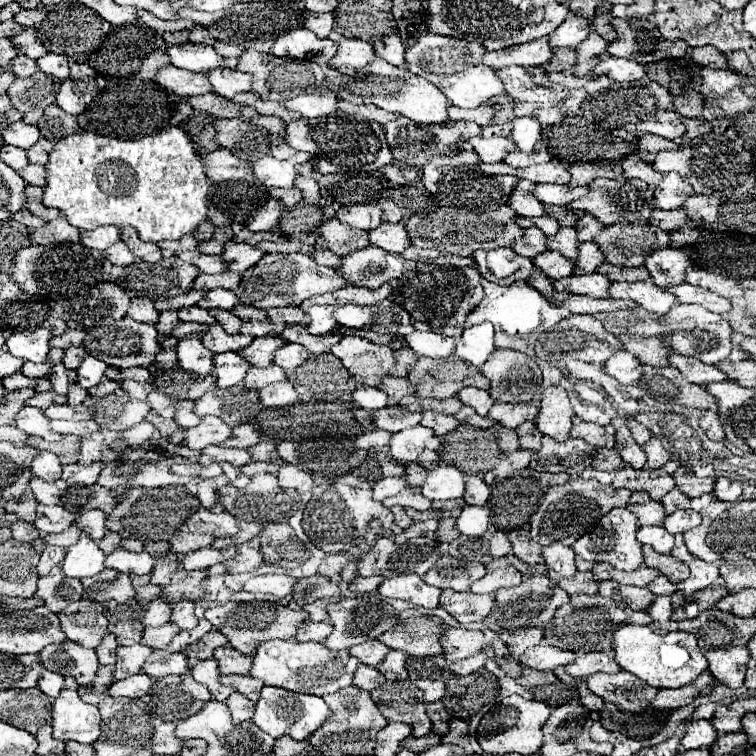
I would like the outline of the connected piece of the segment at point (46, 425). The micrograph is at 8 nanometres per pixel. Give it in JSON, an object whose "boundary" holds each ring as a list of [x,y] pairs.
{"boundary":[[[32,406],[22,408],[16,416],[16,426],[22,428],[26,434],[36,434],[36,436],[50,438],[50,440],[62,438],[62,434],[56,434],[50,428],[50,420],[44,416],[44,412],[40,408],[32,408]]]}

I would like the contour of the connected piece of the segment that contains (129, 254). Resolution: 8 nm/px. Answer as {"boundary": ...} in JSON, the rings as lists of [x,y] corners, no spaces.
{"boundary":[[[118,242],[114,244],[114,248],[108,248],[106,252],[102,252],[110,262],[114,262],[116,266],[130,266],[136,262],[136,256],[134,252],[124,244],[124,242]]]}

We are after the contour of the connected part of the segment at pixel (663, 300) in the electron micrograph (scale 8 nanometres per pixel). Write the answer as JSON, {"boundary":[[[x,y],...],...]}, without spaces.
{"boundary":[[[652,280],[614,282],[614,288],[610,292],[612,292],[612,298],[634,300],[636,304],[646,306],[646,310],[656,314],[666,314],[680,304],[680,300],[674,294],[666,292],[664,288],[658,288]]]}

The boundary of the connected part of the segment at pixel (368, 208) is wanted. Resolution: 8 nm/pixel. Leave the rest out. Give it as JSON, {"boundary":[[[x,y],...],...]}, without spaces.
{"boundary":[[[380,202],[372,204],[342,204],[336,206],[336,218],[348,226],[362,228],[362,230],[372,230],[382,224],[382,208]]]}

